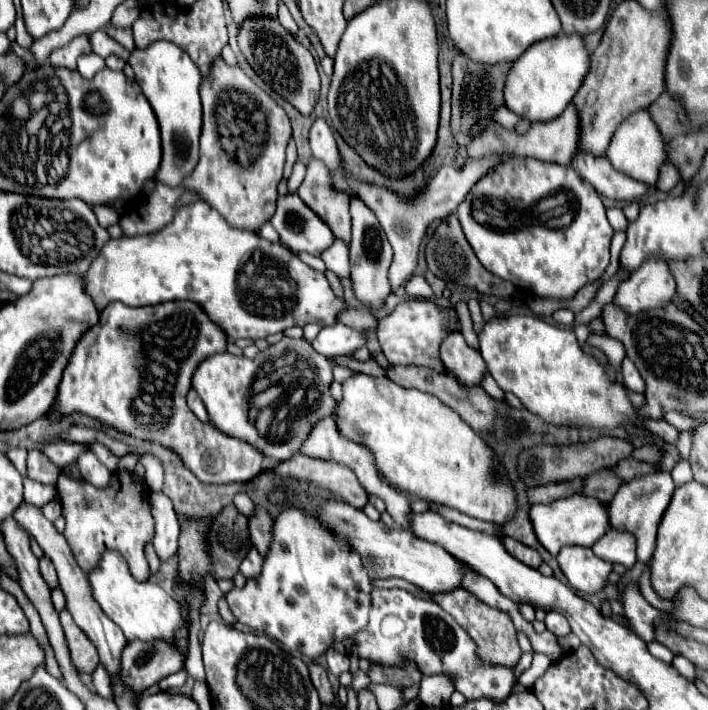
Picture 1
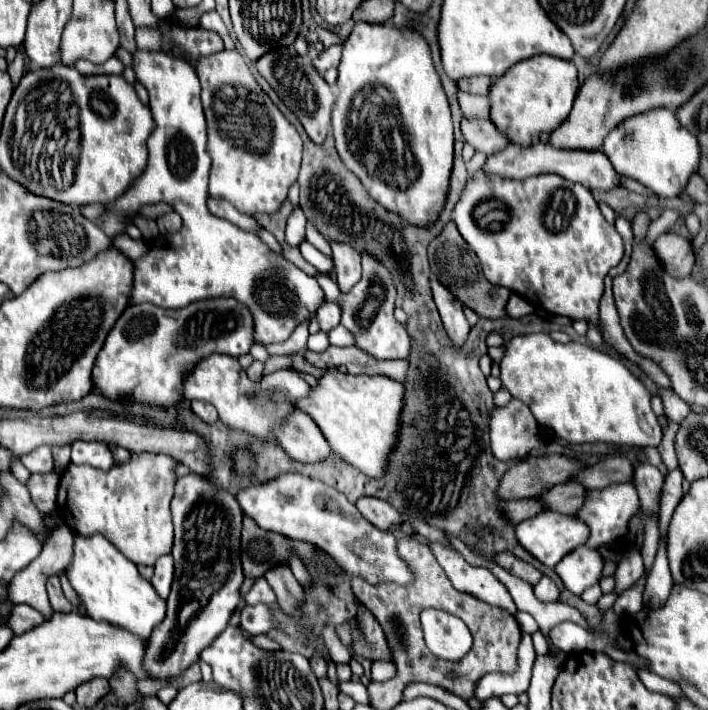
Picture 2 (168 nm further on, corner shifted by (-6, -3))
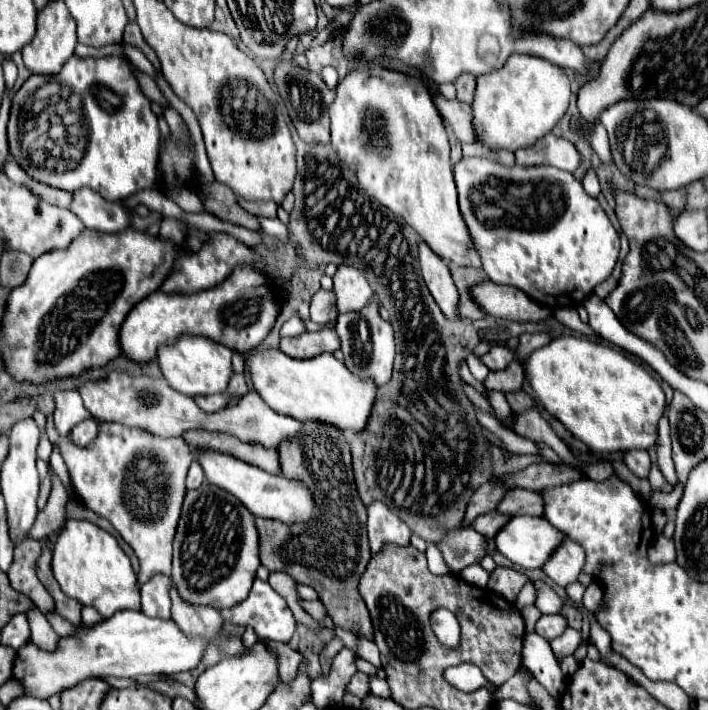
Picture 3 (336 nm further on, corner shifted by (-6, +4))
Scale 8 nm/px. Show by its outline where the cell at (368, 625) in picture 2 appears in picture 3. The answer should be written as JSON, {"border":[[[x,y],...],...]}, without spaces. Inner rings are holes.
{"border":[[[303,421],[301,433],[293,441],[279,445],[279,457],[283,475],[301,479],[311,491],[315,509],[309,521],[295,525],[285,525],[275,519],[257,519],[261,565],[269,571],[285,571],[297,583],[303,581],[313,587],[337,627],[373,639],[369,611],[357,589],[361,573],[365,573],[371,559],[367,509],[355,487],[351,449],[345,435],[323,421]]]}

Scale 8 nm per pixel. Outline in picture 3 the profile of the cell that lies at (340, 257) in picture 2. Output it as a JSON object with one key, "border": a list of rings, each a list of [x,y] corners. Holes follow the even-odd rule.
{"border":[[[341,265],[333,281],[335,281],[333,291],[337,293],[339,313],[351,313],[351,311],[359,313],[373,297],[369,283],[365,281],[363,273],[357,271],[355,267]]]}

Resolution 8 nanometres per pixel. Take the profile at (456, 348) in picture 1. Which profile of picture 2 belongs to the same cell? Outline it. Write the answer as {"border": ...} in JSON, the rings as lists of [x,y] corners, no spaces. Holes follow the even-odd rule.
{"border":[[[433,280],[433,298],[435,298],[443,326],[447,330],[453,346],[461,348],[467,340],[467,334],[469,334],[469,322],[463,316],[461,302],[457,302],[457,298],[437,280]]]}

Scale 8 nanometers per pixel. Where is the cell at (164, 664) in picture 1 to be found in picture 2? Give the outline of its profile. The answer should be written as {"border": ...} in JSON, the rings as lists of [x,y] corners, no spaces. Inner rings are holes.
{"border":[[[189,474],[179,478],[175,484],[171,514],[175,524],[175,544],[173,544],[175,578],[173,578],[171,594],[167,598],[165,622],[153,630],[149,638],[149,648],[145,650],[145,660],[143,660],[145,672],[149,672],[153,680],[181,676],[191,664],[199,660],[201,650],[207,648],[215,640],[215,636],[225,630],[231,612],[239,608],[239,586],[243,582],[243,570],[239,560],[243,512],[239,502],[231,494],[215,488],[213,484],[209,484],[197,474]]]}

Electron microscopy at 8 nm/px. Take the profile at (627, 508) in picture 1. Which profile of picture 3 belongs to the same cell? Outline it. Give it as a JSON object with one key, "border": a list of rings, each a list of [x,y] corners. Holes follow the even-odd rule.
{"border":[[[637,449],[625,451],[625,453],[623,453],[623,463],[625,463],[637,477],[647,477],[647,475],[649,475],[651,459],[649,459],[649,453],[647,453],[647,451],[637,451]]]}

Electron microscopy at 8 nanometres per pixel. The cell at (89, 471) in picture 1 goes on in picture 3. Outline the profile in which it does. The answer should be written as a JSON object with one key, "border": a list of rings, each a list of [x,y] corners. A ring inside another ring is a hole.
{"border":[[[89,417],[89,419],[81,421],[79,425],[75,425],[75,427],[71,429],[73,443],[75,443],[75,445],[79,445],[79,447],[89,445],[89,443],[97,437],[97,429],[99,429],[99,423],[97,423],[93,417]]]}

